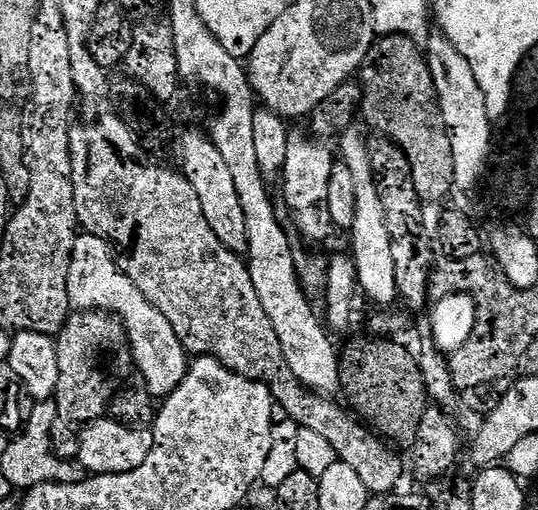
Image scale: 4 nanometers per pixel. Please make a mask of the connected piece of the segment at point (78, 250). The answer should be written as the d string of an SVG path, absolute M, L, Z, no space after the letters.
M84 232L74 237L71 249L67 254L67 265L63 270L63 287L65 297L74 311L95 310L104 312L117 320L124 329L131 351L131 362L141 369L140 377L144 386L153 396L167 396L183 380L187 369L187 355L171 324L145 297L127 280L122 270L113 263L109 246L94 234Z

